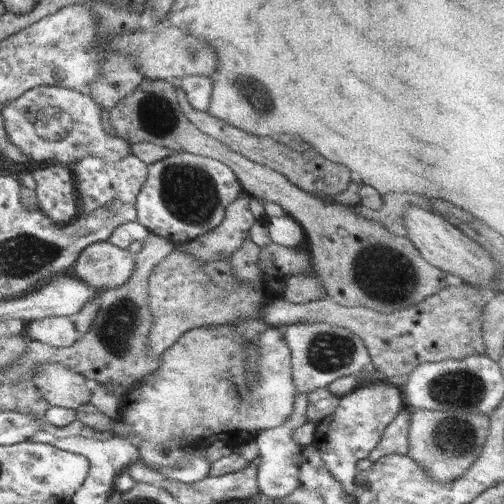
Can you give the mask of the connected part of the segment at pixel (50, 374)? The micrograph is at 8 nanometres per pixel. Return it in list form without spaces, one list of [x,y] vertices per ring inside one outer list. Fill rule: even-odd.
[[[46,363],[37,366],[35,376],[30,379],[36,383],[42,396],[51,404],[67,409],[77,409],[88,401],[89,381],[72,369],[56,363]]]

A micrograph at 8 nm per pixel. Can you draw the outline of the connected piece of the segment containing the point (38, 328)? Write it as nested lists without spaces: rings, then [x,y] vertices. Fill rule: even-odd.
[[[48,317],[26,324],[26,334],[32,341],[56,347],[72,346],[80,337],[69,317]]]

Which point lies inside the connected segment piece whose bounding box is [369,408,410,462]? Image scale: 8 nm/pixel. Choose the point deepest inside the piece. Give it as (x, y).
(395, 441)

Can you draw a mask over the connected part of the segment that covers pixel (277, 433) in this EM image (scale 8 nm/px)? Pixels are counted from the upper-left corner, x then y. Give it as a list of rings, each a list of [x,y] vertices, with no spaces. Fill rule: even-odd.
[[[298,393],[295,396],[295,403],[291,417],[280,426],[264,429],[260,431],[254,439],[259,448],[259,460],[257,466],[257,485],[260,494],[279,499],[288,496],[296,487],[300,485],[299,481],[299,462],[297,454],[300,446],[292,439],[293,430],[307,421],[308,395]]]

